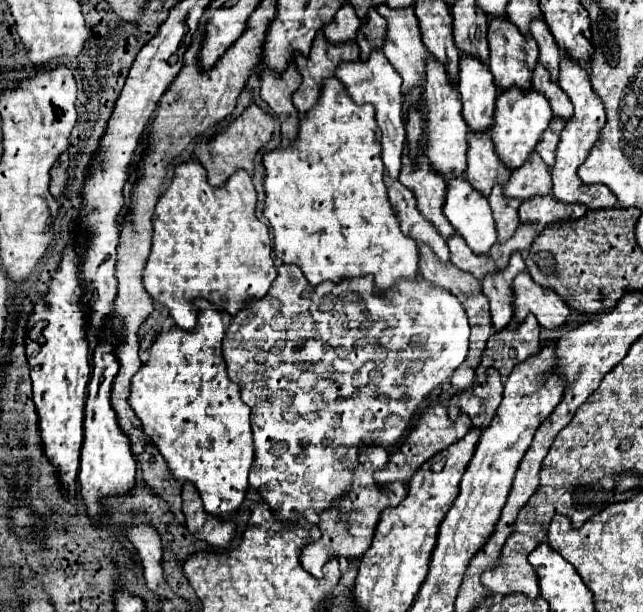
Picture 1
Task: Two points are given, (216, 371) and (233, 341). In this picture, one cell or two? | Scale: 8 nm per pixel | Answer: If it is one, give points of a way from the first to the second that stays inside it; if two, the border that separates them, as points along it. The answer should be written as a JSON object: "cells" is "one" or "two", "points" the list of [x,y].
{"cells":"two","points":[[233,317],[232,323],[226,330],[226,335],[223,339],[223,357],[230,380],[239,386],[241,399],[250,407],[253,442]]}

